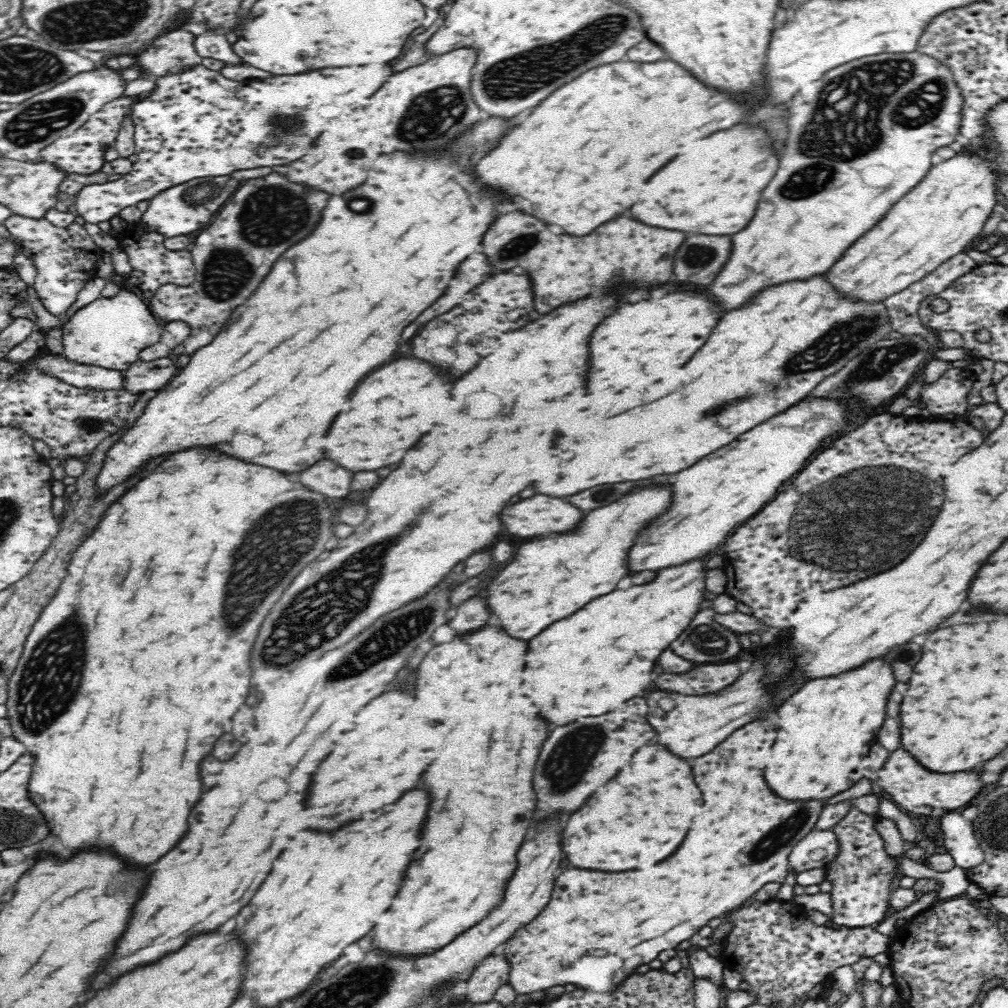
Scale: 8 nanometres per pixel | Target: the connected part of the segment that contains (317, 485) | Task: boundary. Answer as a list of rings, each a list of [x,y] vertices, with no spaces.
[[[322,458],[314,462],[310,468],[300,472],[300,480],[312,488],[322,492],[326,497],[340,498],[350,492],[354,472],[340,466],[332,458]]]

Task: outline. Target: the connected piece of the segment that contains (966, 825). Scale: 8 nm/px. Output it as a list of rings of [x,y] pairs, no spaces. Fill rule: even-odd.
[[[944,812],[938,818],[938,829],[943,834],[944,845],[954,857],[956,866],[967,869],[983,861],[984,854],[975,838],[973,822],[964,818],[963,812]]]

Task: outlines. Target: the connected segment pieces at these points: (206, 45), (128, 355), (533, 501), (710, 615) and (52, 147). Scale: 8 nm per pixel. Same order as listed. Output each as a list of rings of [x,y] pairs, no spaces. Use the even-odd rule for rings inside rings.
[[[204,32],[193,40],[195,51],[202,58],[214,58],[224,63],[241,63],[243,60],[234,52],[232,45],[226,41],[224,32]]]
[[[123,286],[116,296],[99,296],[71,316],[63,329],[62,354],[71,362],[125,371],[139,360],[142,350],[160,341],[162,325],[142,300]]]
[[[536,494],[522,498],[514,504],[506,504],[500,512],[500,522],[512,534],[540,536],[552,532],[564,532],[576,526],[582,512],[560,498]]]
[[[714,609],[702,610],[688,630],[672,642],[672,650],[692,660],[693,664],[702,662],[724,662],[724,660],[738,659],[746,654],[738,641],[737,633],[726,626],[722,626],[716,619]]]
[[[118,97],[112,102],[107,102],[98,112],[92,114],[88,118],[88,122],[79,130],[55,139],[41,150],[38,157],[43,158],[43,161],[56,163],[60,169],[68,171],[68,174],[92,174],[95,170],[102,170],[101,166],[105,160],[102,154],[102,144],[115,142],[121,120],[127,113],[130,104],[130,97]]]

